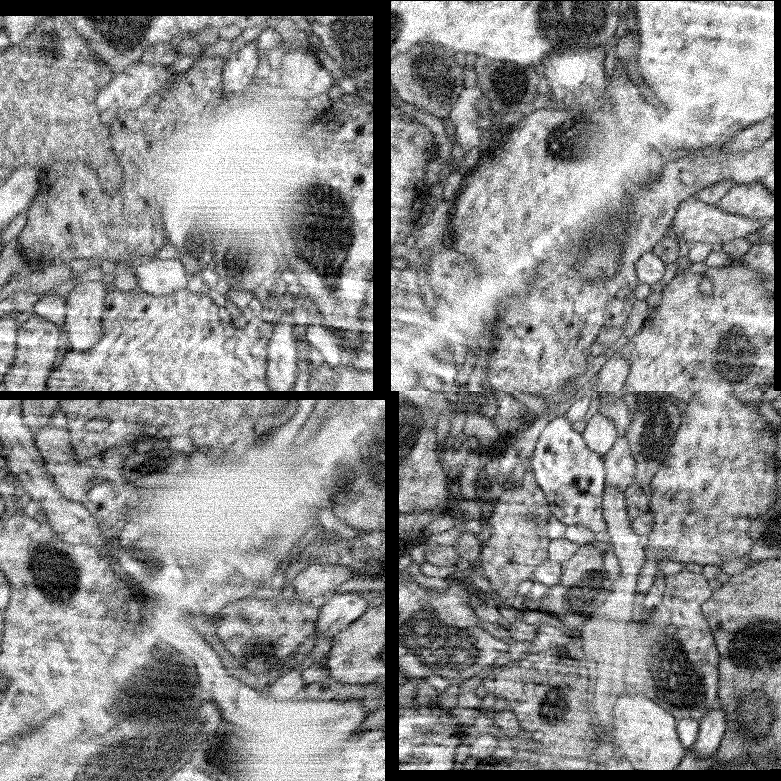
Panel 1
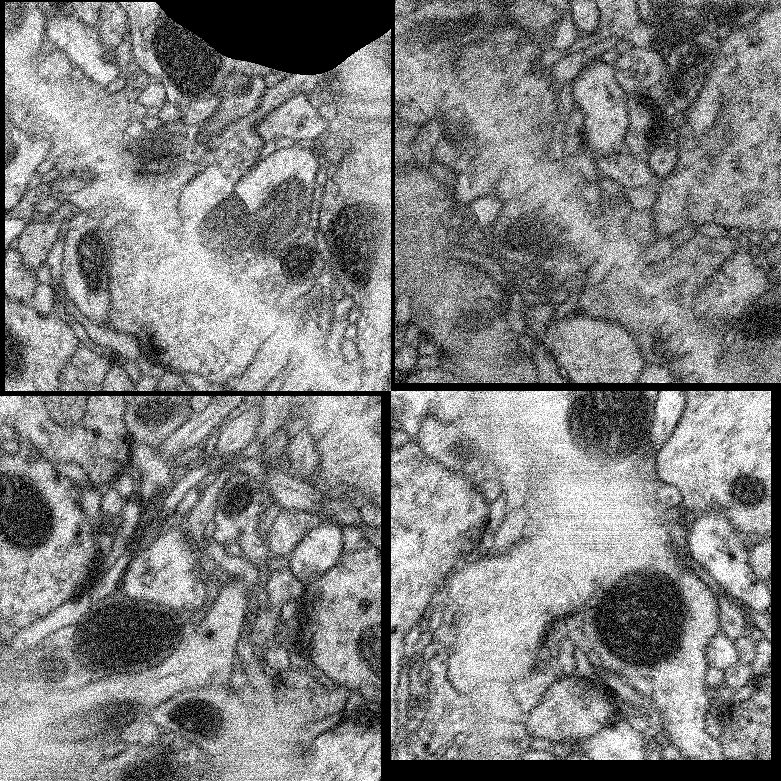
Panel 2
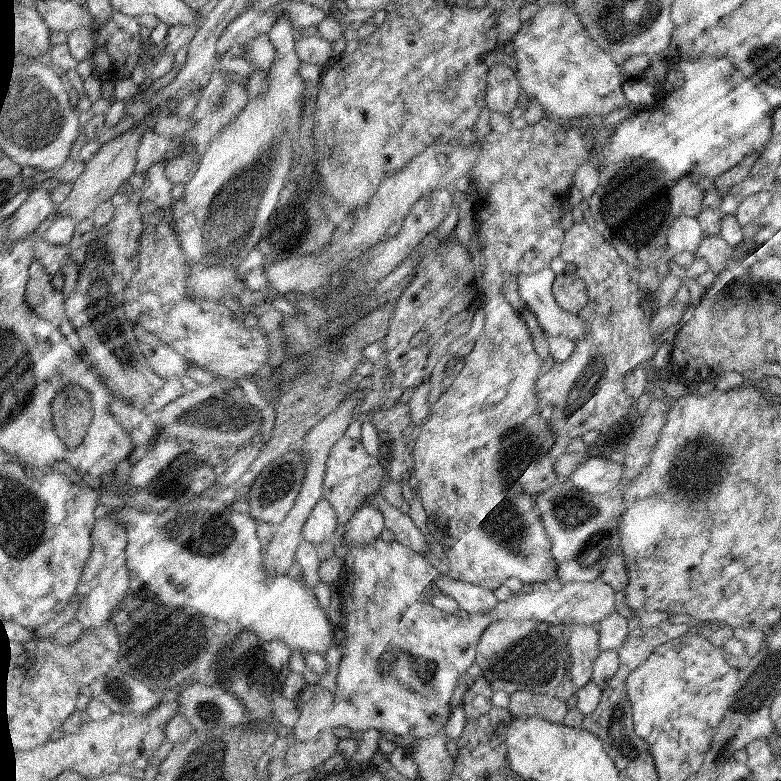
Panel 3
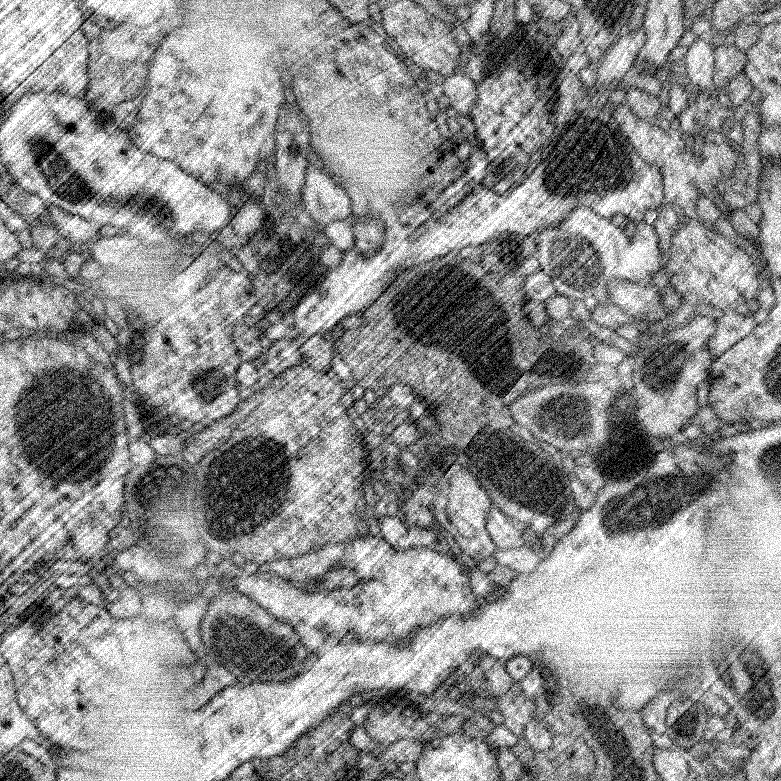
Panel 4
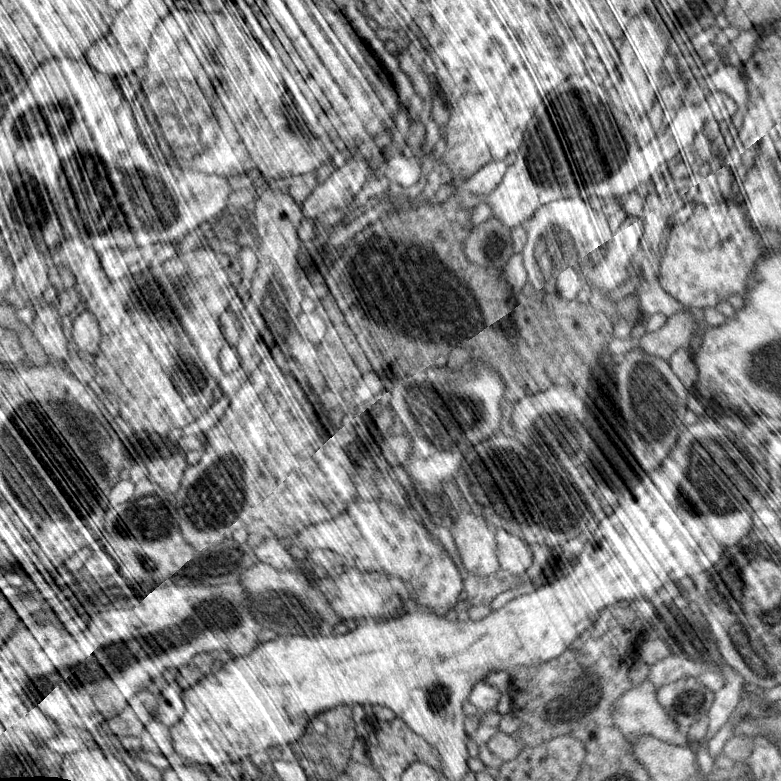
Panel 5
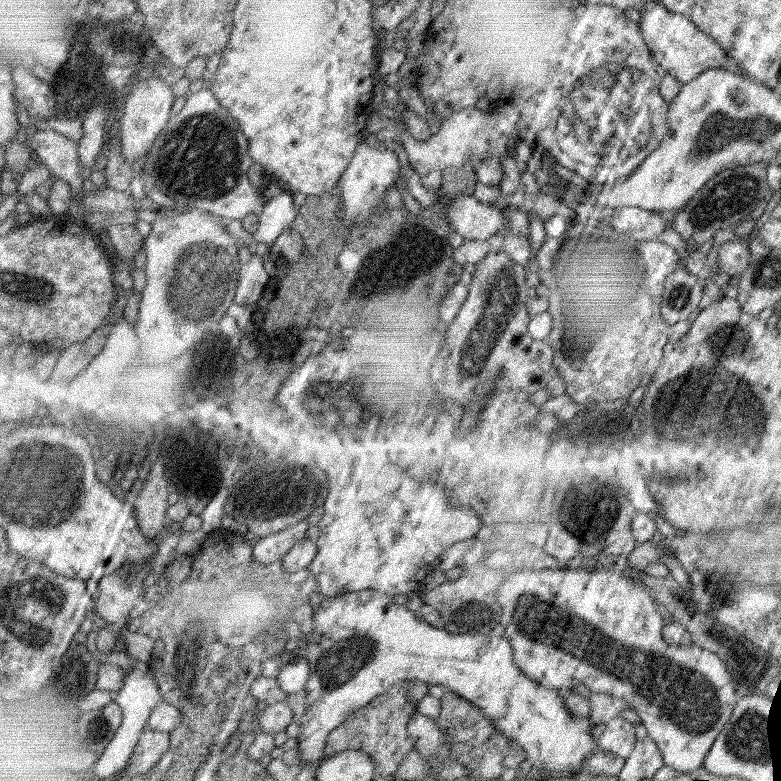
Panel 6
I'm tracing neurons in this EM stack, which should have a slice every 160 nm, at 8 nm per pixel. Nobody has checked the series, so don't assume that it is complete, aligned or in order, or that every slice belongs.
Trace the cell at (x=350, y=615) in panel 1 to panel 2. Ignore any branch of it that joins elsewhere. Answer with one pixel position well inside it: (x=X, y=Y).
(x=319, y=549)

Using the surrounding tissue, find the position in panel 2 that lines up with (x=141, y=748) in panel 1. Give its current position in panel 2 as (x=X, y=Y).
(x=109, y=700)

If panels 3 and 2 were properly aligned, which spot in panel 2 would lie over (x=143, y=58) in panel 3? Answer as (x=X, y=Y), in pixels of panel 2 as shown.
(x=108, y=121)

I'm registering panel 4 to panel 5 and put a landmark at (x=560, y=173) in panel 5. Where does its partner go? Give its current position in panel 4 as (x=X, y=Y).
(x=578, y=194)

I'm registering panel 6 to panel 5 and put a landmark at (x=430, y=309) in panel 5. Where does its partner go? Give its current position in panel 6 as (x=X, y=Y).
(x=350, y=301)

